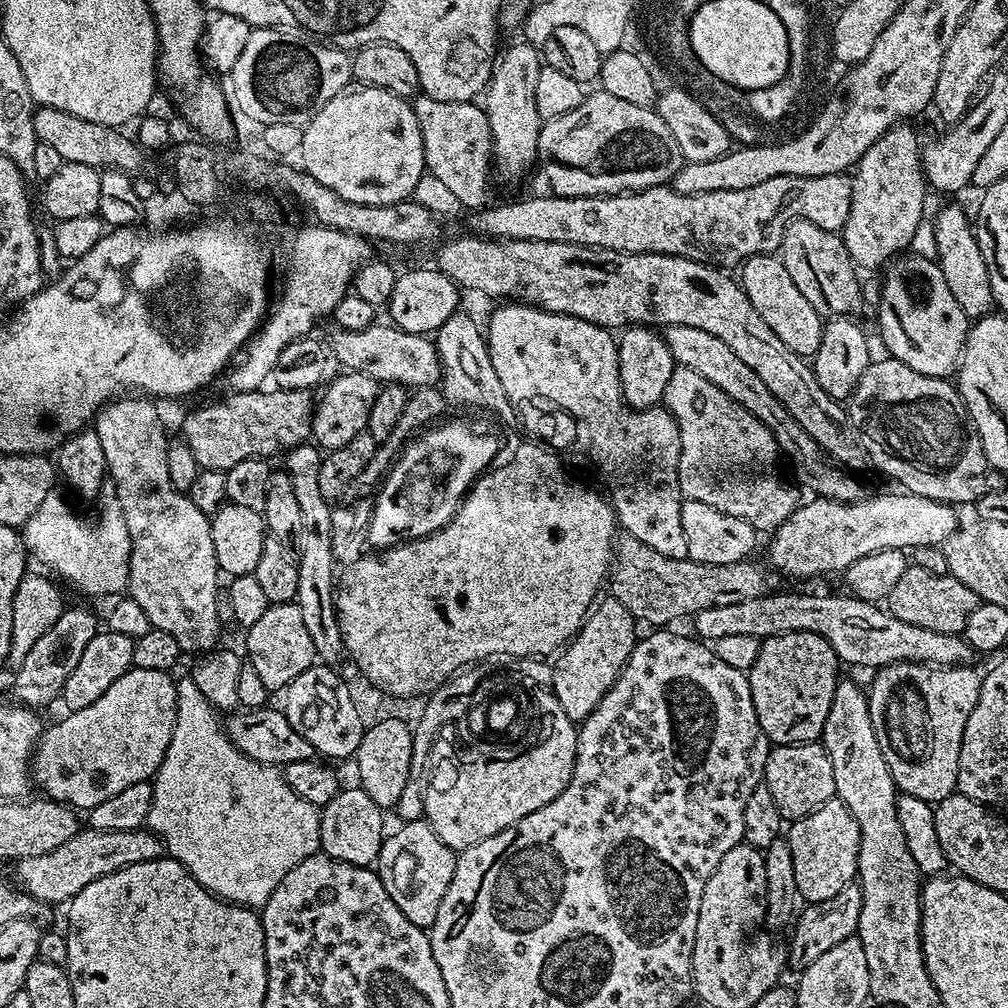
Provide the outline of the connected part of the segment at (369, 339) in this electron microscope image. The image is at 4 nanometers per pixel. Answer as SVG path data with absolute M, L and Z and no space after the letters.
M377 322L366 326L366 330L346 330L336 328L333 331L330 352L349 372L361 372L378 382L402 384L415 390L425 387L424 368L439 369L440 355L435 343L427 335L419 336L397 328L391 322Z

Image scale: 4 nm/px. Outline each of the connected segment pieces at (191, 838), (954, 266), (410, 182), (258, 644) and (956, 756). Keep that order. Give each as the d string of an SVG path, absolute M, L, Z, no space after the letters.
M184 678L184 681L181 679L177 683L176 721L170 738L170 746L166 750L164 760L160 763L160 769L156 771L154 777L152 805L148 811L146 824L151 831L155 832L164 841L167 855L173 860L180 861L198 883L207 888L209 892L219 896L221 900L227 900L233 904L242 904L244 907L253 910L260 910L263 909L264 903L270 898L270 894L274 894L278 882L282 882L282 878L286 878L286 874L290 874L290 870L294 870L294 866L298 866L298 862L302 862L320 852L321 809L308 802L306 798L300 798L290 788L283 771L279 767L270 764L259 764L256 760L252 760L249 756L244 756L238 751L229 740L228 733L222 727L221 721L219 724L212 717L212 713L214 713L213 704L207 700L205 694L202 694L191 678Z
M947 203L935 215L933 226L938 252L936 260L943 270L951 294L970 320L989 315L995 309L993 288L990 286L989 271L986 270L985 258L982 257L981 248L977 244L969 215L967 218L958 205Z
M353 82L343 88L326 106L322 106L304 124L304 137L298 153L303 171L308 172L322 186L330 186L334 194L346 202L358 202L370 206L397 204L399 200L409 199L418 186L418 178L425 172L424 147L418 118L411 103L403 96L396 96L369 84Z
M293 602L291 604L269 604L262 618L246 628L248 634L247 663L258 670L262 682L269 690L287 689L288 684L302 670L317 663L318 657L314 650L314 642L310 642L310 634L302 622L302 610Z
M905 662L903 664L888 664L884 668L879 669L875 673L876 676L872 680L872 689L867 689L868 697L868 713L870 714L870 722L874 726L874 734L878 738L878 746L881 747L882 756L885 758L888 773L892 775L892 781L896 784L897 789L905 796L913 796L914 798L922 798L927 804L937 805L946 797L957 791L960 783L960 775L958 774L958 766L962 762L962 753L964 751L964 742L966 733L970 728L970 710L974 710L974 706L980 697L981 673L975 672L972 666L968 664L950 664L947 666L937 666L935 664L918 664L915 662Z

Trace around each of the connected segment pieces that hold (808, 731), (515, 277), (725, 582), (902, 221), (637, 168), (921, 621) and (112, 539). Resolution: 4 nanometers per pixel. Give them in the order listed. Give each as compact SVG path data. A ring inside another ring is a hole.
M787 632L769 636L761 643L758 658L754 658L754 666L747 674L750 694L754 698L754 714L758 714L758 722L773 745L806 744L821 739L840 671L840 659L834 654L830 642L813 632Z
M475 234L467 235L456 236L453 240L446 241L437 250L436 261L434 261L435 267L447 274L461 289L473 288L474 291L485 292L488 296L504 296L500 298L511 298L516 302L531 304L535 307L543 308L545 312L561 312L564 316L582 318L586 322L600 324L609 330L620 330L627 324L632 326L667 326L674 324L676 326L695 326L697 330L706 330L708 333L714 334L714 338L722 338L722 342L726 342L726 346L730 346L730 350L734 350L734 354L738 354L738 358L742 358L742 362L746 362L746 366L750 366L750 370L754 370L754 374L758 374L758 378L762 378L762 382L766 382L766 386L770 386L770 394L774 394L774 398L778 398L778 402L782 402L782 406L786 406L786 410L790 410L790 414L796 419L798 426L802 426L802 430L806 430L806 434L810 434L810 438L814 438L814 442L818 442L820 449L827 453L831 460L835 460L837 464L849 470L860 470L864 463L866 465L869 463L870 457L865 441L858 431L857 421L855 419L852 421L848 417L848 412L844 409L845 405L841 401L835 400L830 394L826 394L826 390L822 390L822 386L818 386L818 378L813 365L805 357L800 356L794 350L790 350L790 346L786 346L786 342L782 342L782 338L778 338L778 334L774 334L774 330L770 330L770 326L766 326L766 322L762 319L762 314L758 314L758 310L754 310L750 298L746 298L744 289L740 287L733 277L731 280L726 273L720 272L724 270L721 270L719 267L703 260L691 260L685 256L671 256L670 254L619 252L609 248L591 248L585 244L546 242L545 240L502 240L487 236L477 236Z
M620 534L612 549L610 596L622 602L638 622L644 623L645 620L652 624L648 626L668 626L671 620L680 620L683 616L692 618L713 606L734 606L738 602L750 602L750 598L769 595L777 587L777 577L763 563L755 564L754 561L749 558L725 564L707 564L687 558L666 558L666 554L658 554L658 550L646 546L646 542Z
M908 122L896 124L886 134L882 134L882 138L878 138L878 142L874 142L874 146L870 146L870 150L862 154L859 164L854 169L854 175L851 177L850 214L844 223L842 235L852 263L861 269L880 267L883 269L889 261L899 257L911 245L918 226L926 220L923 212L926 177L922 163L922 140L916 137L912 126Z
M596 90L593 96L592 93L585 95L584 101L574 106L570 114L543 121L540 152L557 160L568 171L564 176L568 184L564 180L558 181L555 188L557 193L569 192L586 196L619 197L636 189L664 186L680 173L686 163L678 142L674 142L674 134L670 134L670 126L662 122L659 112L652 108L634 106L634 102L622 102L622 98L614 98L614 94L603 90Z
M910 566L906 574L902 574L902 579L895 584L894 590L890 590L886 608L894 618L910 622L910 626L922 626L938 634L954 636L963 633L966 618L974 614L977 603L974 590L958 582L956 575L930 574L930 570Z
M53 494L30 514L22 529L24 547L48 568L53 568L64 579L82 588L88 596L104 596L107 592L123 593L130 574L131 540L126 518L119 507L104 508L91 524L72 512L68 500ZM36 555L36 556L35 556Z

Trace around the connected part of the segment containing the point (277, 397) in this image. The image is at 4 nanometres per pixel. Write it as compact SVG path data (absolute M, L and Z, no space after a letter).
M307 388L268 391L232 392L225 400L196 408L185 418L182 438L194 450L201 469L227 470L243 460L272 458L279 448L295 448L312 436L313 393Z

